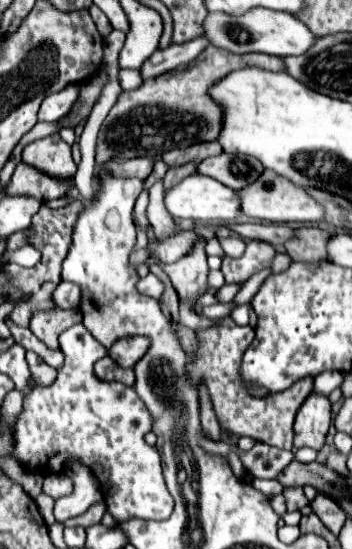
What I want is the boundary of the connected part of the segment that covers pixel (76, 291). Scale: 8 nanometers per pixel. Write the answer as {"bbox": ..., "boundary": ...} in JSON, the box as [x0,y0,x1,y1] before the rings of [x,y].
{"bbox":[52,281,80,309],"boundary":[[[62,281],[52,293],[52,301],[56,301],[58,309],[76,309],[80,305],[80,287]]]}

